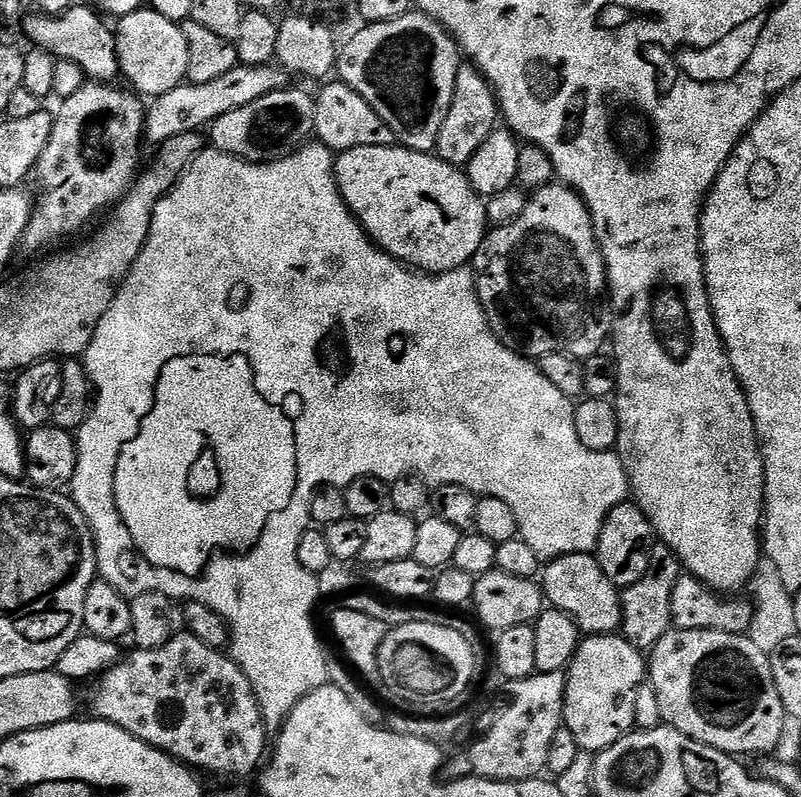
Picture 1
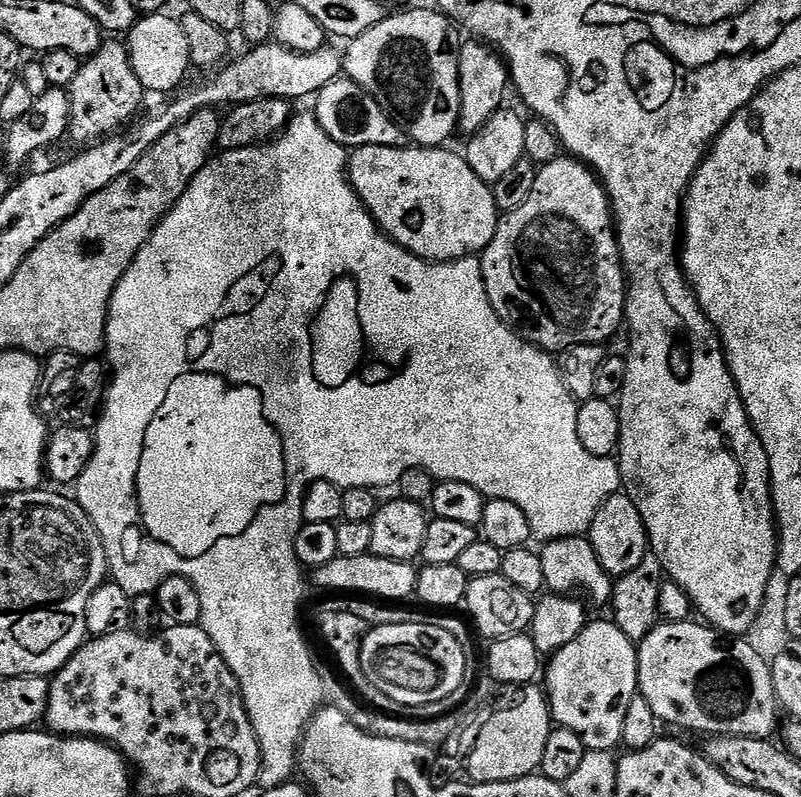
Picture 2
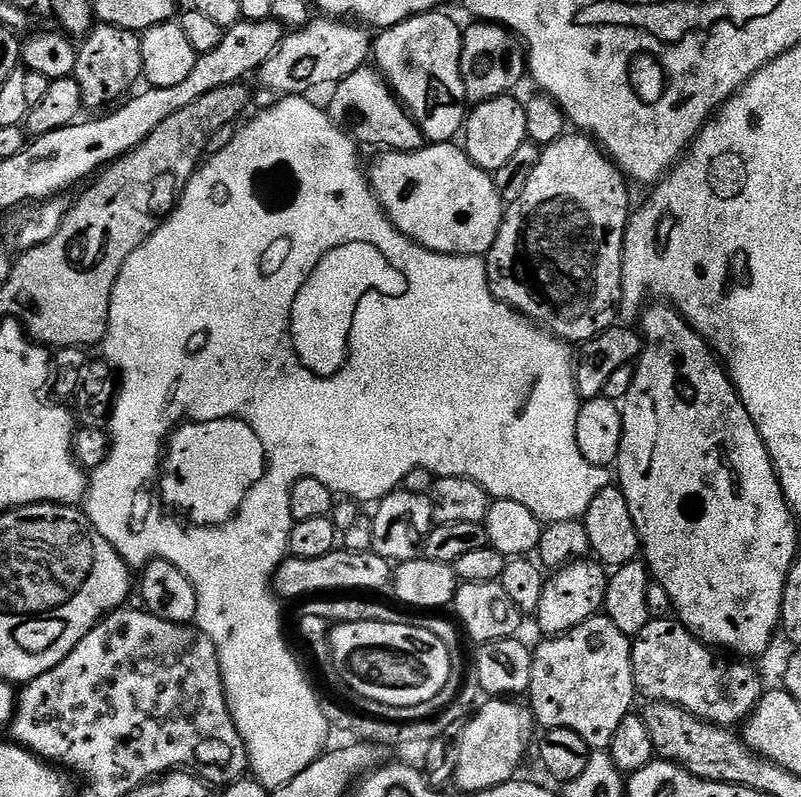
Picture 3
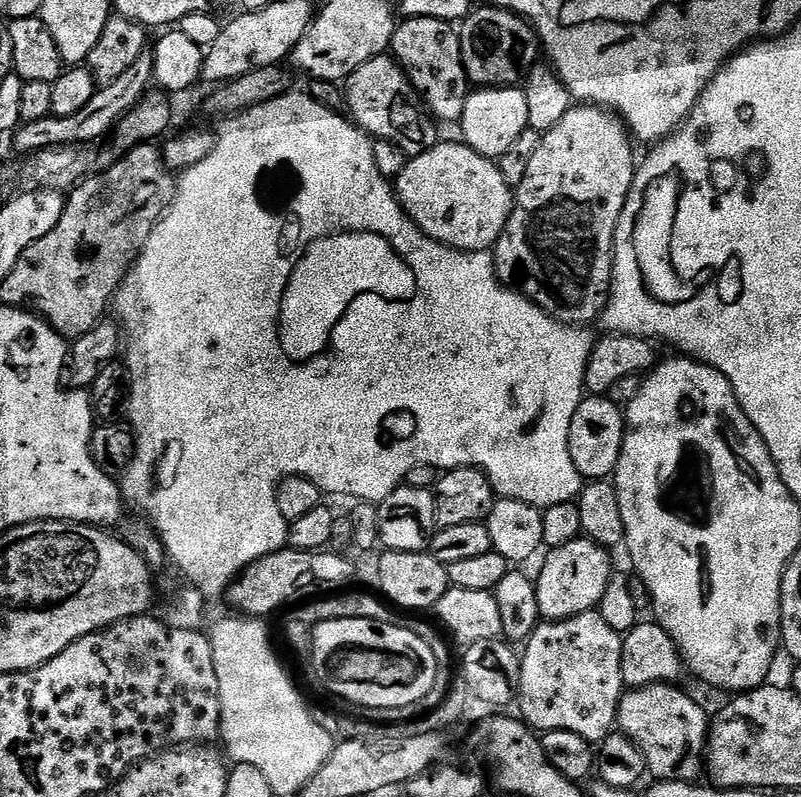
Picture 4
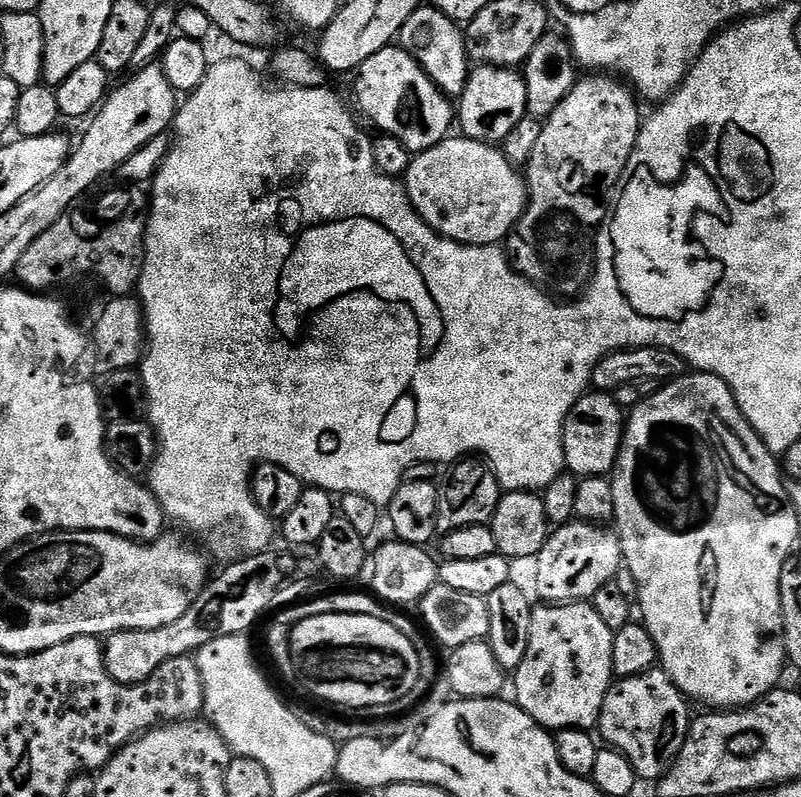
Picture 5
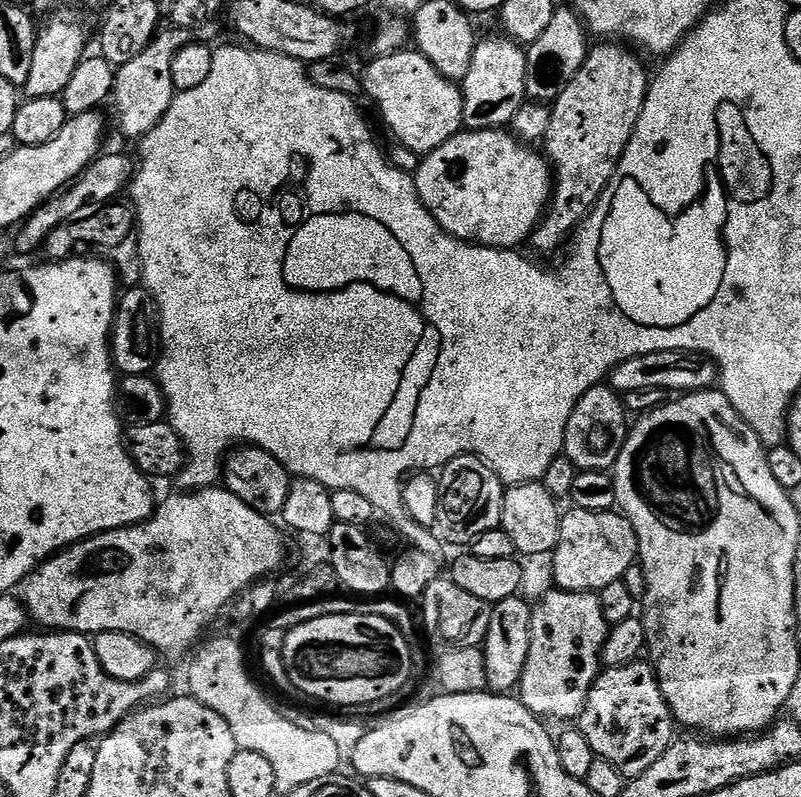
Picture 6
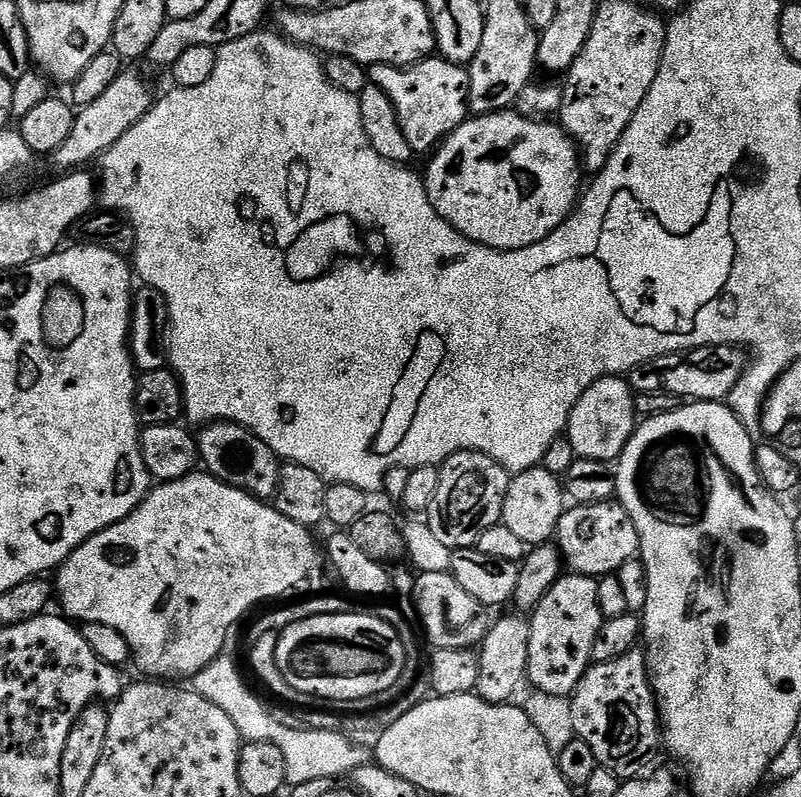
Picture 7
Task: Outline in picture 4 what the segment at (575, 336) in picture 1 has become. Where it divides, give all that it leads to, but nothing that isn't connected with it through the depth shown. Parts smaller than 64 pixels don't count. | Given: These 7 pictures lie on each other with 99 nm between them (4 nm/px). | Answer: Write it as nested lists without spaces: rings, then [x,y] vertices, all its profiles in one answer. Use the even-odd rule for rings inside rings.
[[[574,106],[554,130],[541,135],[526,178],[514,190],[512,213],[494,245],[496,276],[501,284],[515,288],[564,324],[588,326],[591,320],[599,321],[604,315],[608,293],[612,291],[618,218],[626,206],[638,167],[637,161],[632,161],[631,143],[624,121],[615,112],[595,106]]]

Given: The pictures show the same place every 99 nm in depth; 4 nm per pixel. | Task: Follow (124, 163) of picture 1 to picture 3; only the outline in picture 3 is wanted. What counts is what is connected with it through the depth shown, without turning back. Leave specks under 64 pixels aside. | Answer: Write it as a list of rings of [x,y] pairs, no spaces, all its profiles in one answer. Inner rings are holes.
[[[97,23],[92,31],[83,37],[82,43],[76,49],[76,65],[72,76],[82,90],[85,105],[108,104],[107,106],[112,106],[123,101],[137,87],[135,86],[136,79],[139,81],[143,75],[144,63],[140,36],[130,30]]]

